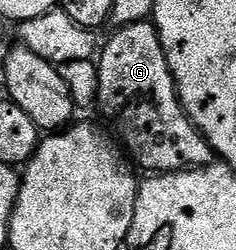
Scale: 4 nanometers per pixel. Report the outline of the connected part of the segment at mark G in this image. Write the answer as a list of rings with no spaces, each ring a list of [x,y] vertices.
[[[140,20],[137,24],[117,27],[115,31],[98,56],[100,69],[96,72],[96,100],[100,103],[101,114],[112,123],[113,130],[120,135],[119,143],[130,157],[131,163],[136,166],[141,164],[148,174],[183,172],[191,167],[202,168],[205,164],[213,163],[214,153],[208,139],[184,113],[155,23]]]

